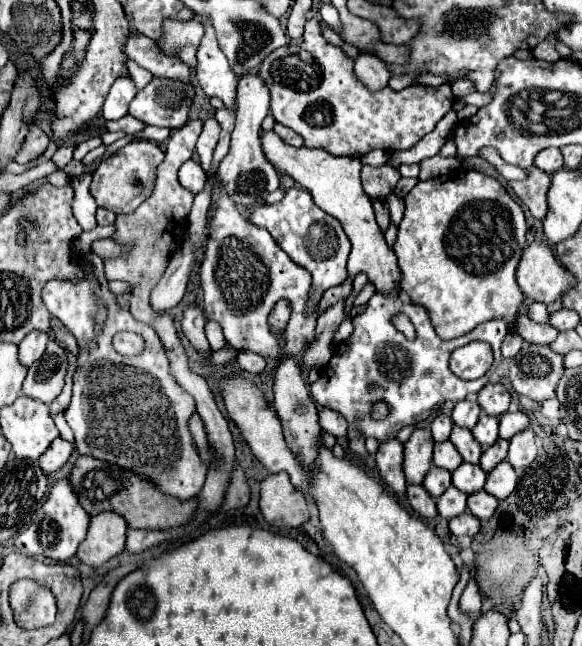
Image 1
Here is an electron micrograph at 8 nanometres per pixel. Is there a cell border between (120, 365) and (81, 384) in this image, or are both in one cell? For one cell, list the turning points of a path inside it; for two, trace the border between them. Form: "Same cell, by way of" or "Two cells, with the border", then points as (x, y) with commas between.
Same cell, by way of (102, 377)

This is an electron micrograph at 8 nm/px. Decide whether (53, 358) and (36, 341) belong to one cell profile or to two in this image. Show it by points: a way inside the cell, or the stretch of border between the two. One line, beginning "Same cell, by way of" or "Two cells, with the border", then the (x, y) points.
Two cells, with the border (28, 367), (31, 367), (33, 362), (36, 362), (43, 356), (50, 339)

